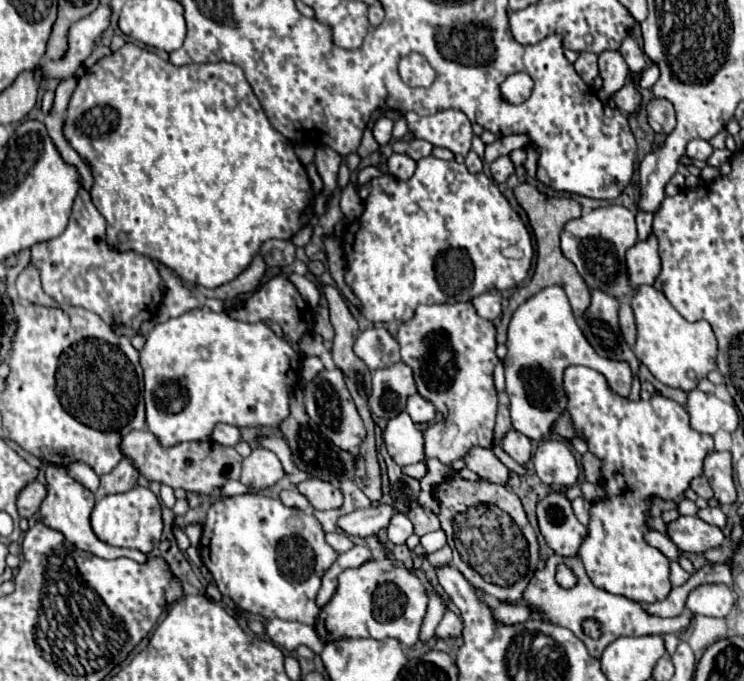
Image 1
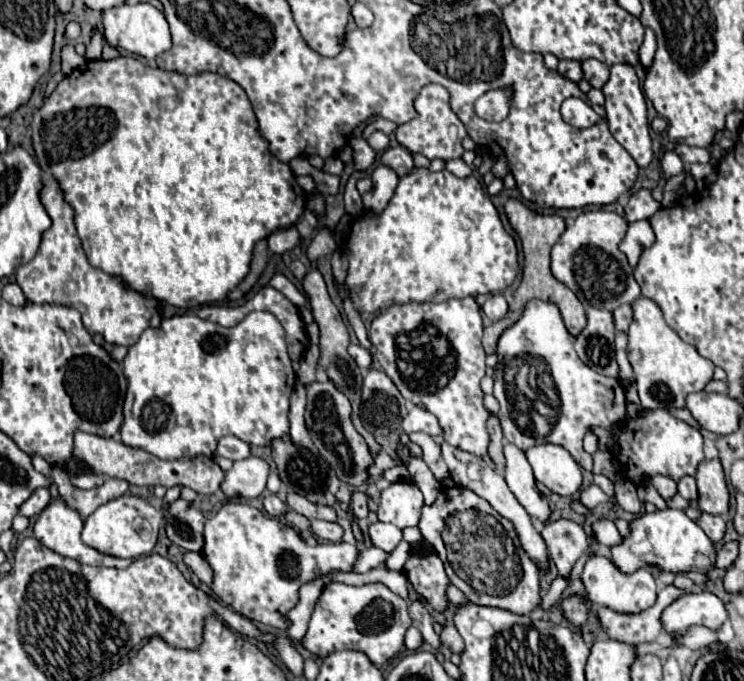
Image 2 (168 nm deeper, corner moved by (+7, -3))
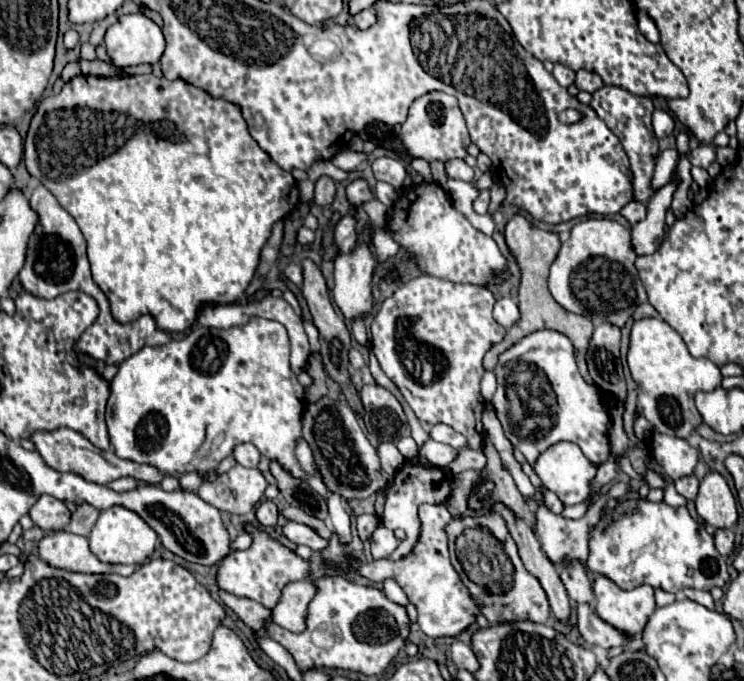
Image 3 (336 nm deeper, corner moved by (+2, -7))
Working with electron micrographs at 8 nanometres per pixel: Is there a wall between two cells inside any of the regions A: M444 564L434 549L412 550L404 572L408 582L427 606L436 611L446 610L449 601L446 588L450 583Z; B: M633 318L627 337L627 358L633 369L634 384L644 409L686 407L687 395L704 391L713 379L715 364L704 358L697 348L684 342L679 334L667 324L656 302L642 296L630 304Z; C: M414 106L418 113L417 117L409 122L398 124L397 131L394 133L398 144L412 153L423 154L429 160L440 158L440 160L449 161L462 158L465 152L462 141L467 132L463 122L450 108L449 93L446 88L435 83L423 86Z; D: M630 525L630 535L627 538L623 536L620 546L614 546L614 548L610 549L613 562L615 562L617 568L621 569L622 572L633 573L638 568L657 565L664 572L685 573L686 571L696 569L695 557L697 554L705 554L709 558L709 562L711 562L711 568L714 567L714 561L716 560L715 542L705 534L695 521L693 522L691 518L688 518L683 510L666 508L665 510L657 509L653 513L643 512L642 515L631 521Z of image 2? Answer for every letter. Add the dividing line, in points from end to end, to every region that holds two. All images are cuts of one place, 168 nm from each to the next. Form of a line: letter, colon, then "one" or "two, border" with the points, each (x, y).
A: one
B: one
C: one
D: one

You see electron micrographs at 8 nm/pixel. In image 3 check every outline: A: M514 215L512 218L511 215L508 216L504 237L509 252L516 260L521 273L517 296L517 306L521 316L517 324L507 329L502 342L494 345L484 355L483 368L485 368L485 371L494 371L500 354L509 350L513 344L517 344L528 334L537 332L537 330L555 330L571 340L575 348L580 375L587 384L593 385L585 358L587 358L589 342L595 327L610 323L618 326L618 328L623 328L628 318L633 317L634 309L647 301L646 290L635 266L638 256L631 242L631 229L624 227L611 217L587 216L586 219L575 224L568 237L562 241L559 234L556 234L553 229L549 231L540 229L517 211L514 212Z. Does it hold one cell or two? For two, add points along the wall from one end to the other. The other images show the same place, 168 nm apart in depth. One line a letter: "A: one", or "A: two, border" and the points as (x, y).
A: two, border (562, 241), (549, 265), (546, 277), (549, 293), (564, 310), (583, 315), (595, 326)

